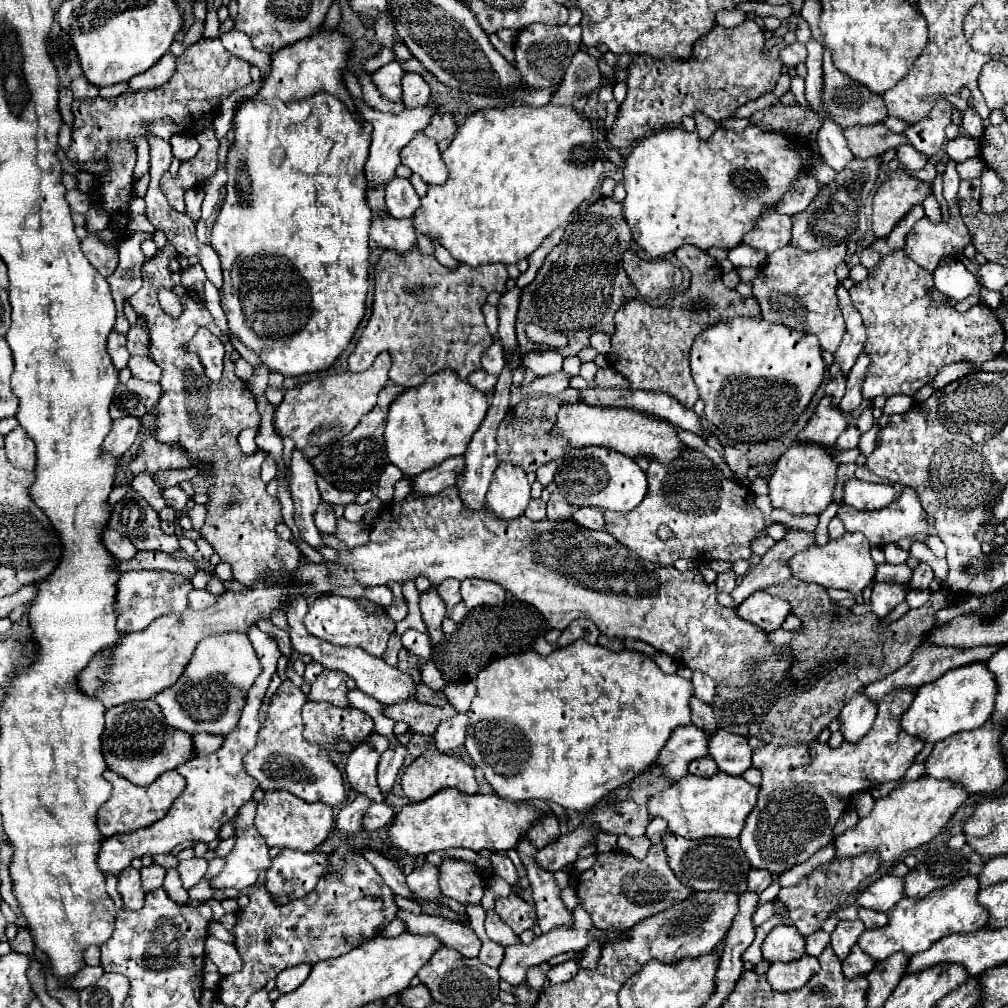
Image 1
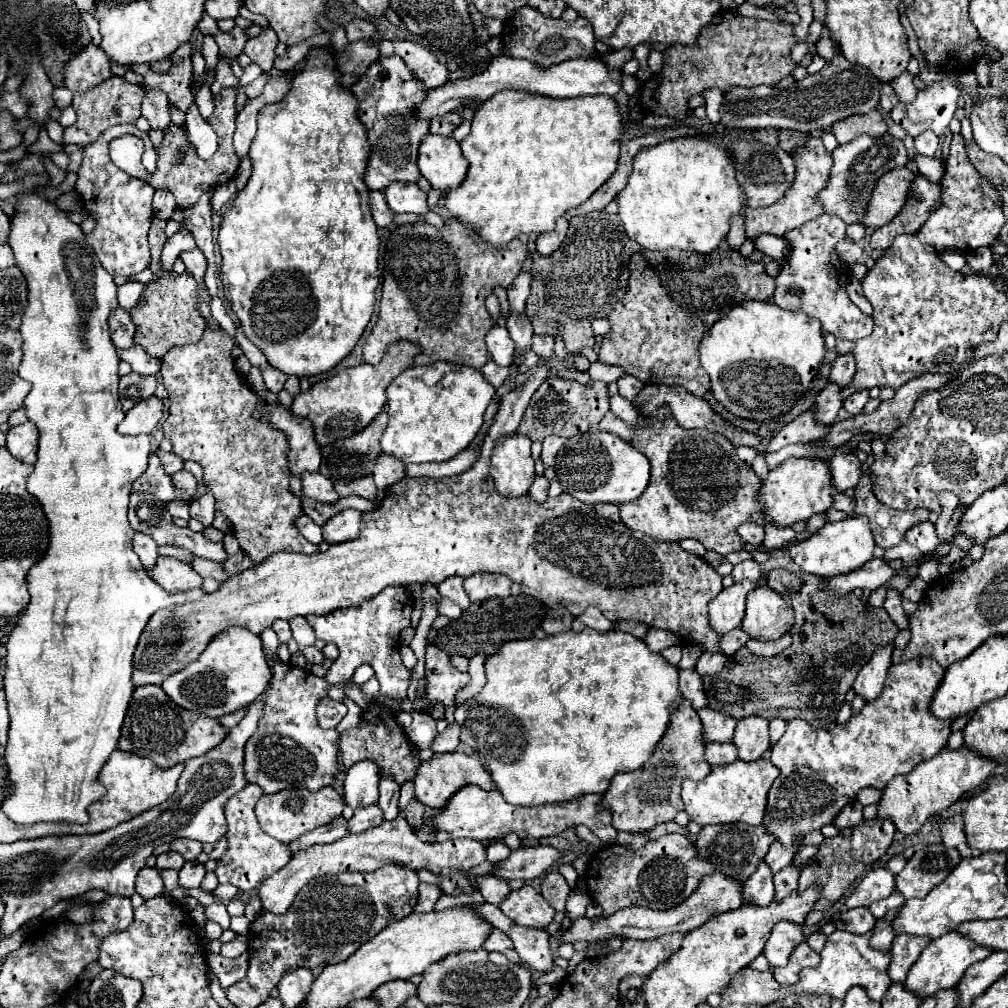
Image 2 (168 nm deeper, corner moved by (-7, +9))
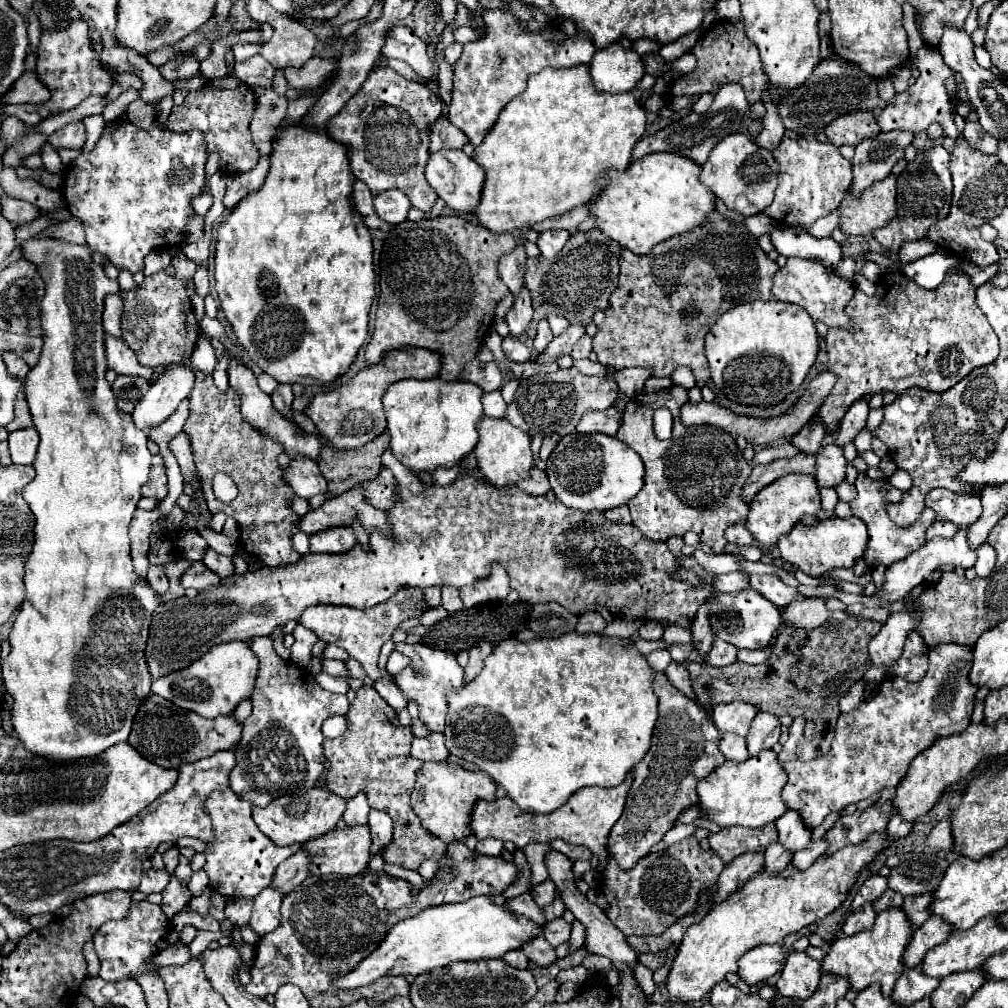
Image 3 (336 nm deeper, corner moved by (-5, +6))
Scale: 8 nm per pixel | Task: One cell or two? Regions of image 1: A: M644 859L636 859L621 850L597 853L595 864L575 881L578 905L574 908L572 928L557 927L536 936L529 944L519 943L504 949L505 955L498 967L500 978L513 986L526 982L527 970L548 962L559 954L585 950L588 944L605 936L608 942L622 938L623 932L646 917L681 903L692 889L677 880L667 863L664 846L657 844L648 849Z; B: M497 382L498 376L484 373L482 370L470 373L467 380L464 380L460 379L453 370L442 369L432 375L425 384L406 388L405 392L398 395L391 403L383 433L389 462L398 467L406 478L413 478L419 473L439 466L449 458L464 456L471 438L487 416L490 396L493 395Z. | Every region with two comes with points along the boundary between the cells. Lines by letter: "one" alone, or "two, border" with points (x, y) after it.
A: two, border (579, 902), (583, 905), (584, 910), (597, 928), (622, 932)
B: two, border (465, 380), (477, 388), (489, 396)

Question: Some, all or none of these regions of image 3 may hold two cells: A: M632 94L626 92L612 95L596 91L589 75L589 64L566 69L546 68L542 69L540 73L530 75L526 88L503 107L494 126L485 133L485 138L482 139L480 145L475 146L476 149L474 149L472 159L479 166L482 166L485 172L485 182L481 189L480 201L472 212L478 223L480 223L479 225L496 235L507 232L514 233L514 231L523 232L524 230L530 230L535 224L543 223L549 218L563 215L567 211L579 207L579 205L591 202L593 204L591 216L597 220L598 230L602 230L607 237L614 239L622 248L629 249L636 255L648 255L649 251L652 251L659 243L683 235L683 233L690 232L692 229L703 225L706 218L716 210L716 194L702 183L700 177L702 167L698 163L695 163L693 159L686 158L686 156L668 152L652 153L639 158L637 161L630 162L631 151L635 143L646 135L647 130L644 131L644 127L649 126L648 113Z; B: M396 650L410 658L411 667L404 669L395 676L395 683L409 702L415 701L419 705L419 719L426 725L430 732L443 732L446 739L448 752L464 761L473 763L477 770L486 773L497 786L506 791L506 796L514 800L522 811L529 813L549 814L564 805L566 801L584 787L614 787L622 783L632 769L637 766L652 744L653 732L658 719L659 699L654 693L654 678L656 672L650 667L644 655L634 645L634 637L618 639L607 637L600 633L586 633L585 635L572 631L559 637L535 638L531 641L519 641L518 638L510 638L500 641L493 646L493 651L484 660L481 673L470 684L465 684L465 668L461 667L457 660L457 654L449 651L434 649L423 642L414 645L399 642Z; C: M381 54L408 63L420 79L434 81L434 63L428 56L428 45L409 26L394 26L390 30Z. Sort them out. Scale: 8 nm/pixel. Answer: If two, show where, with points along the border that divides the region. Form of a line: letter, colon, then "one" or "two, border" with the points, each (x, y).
A: two, border (631, 163), (618, 172), (612, 169), (608, 173), (608, 180), (603, 189), (592, 202)
B: two, border (464, 684), (447, 693), (446, 702), (448, 708), (443, 731)
C: one

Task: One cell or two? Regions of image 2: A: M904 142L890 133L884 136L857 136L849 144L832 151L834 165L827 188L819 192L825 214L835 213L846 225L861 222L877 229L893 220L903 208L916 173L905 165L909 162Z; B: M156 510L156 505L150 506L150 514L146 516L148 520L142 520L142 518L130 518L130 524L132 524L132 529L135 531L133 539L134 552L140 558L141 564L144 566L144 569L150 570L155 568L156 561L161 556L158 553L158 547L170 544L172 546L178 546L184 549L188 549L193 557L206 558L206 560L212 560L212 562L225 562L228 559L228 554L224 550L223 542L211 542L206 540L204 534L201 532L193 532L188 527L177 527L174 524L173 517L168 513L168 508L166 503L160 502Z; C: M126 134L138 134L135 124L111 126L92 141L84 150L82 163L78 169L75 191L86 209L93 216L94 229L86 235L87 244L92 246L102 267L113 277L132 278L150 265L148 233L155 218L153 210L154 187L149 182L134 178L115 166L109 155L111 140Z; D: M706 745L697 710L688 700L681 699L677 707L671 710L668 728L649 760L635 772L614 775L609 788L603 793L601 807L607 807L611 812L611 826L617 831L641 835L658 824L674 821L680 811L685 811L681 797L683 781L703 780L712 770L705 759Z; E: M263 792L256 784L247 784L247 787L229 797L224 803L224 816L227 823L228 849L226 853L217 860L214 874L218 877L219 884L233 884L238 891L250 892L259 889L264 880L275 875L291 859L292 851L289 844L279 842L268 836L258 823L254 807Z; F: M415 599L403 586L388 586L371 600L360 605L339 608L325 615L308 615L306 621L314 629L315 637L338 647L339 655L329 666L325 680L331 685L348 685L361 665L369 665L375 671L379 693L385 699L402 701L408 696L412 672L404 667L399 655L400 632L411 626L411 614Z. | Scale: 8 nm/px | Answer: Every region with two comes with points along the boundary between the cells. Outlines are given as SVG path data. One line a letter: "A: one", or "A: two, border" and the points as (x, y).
A: two, border (904, 165), (890, 169), (877, 181), (861, 221)
B: two, border (135, 532), (142, 531), (146, 533), (158, 546)
C: one
D: one
E: one
F: one

